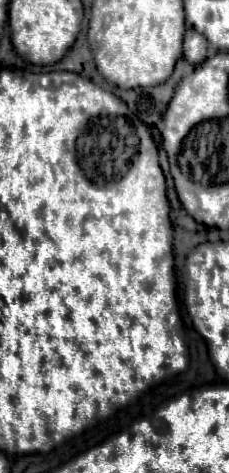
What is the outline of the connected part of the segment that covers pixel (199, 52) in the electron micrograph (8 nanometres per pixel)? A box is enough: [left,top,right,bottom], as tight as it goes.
[183,27,207,65]

